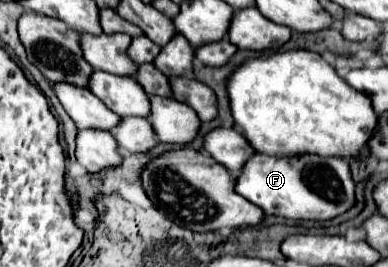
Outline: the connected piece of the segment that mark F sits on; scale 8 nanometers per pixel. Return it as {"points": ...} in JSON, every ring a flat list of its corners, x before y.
{"points":[[252,154,236,176,234,190,264,210,294,220,328,220,346,212,354,204,354,182,348,162,338,156,296,154,266,156]]}

